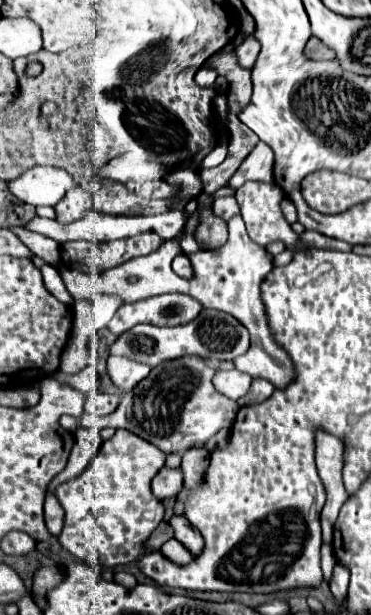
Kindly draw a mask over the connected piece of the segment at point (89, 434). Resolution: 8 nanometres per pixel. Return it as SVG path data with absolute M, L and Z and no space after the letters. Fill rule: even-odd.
M77 429L75 433L75 445L73 445L73 451L71 451L71 457L69 457L69 463L67 467L49 483L47 493L53 493L57 485L61 485L63 481L67 479L73 479L75 475L79 475L87 465L89 461L93 459L93 455L99 451L103 439L99 435L97 429Z

